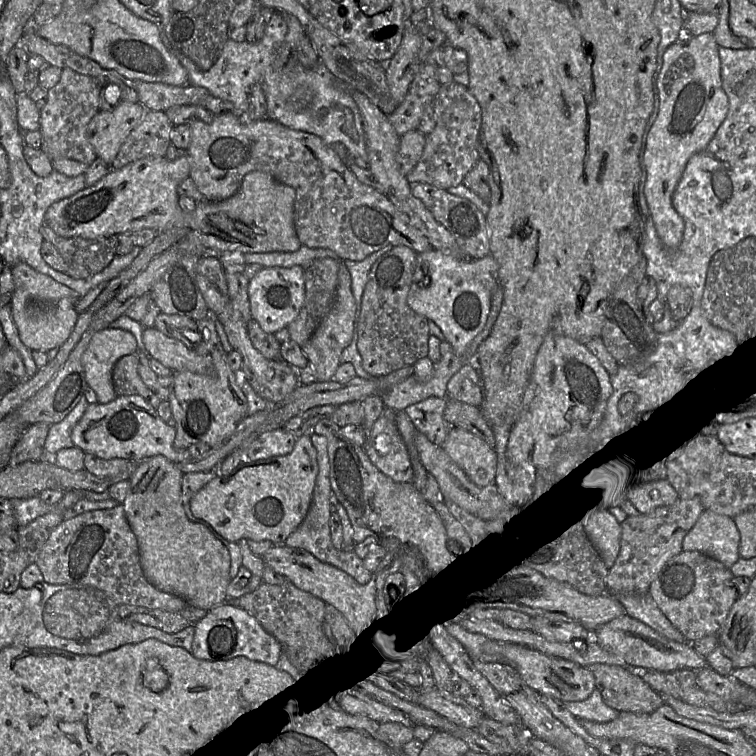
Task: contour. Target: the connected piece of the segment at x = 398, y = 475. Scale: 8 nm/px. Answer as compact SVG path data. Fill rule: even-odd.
M385 408L378 417L365 447L366 454L372 464L393 481L413 482L409 451L395 423L395 413Z

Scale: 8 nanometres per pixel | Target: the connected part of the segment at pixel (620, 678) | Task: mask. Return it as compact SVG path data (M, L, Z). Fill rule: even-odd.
M592 664L587 667L595 676L595 686L601 692L604 702L620 712L652 713L664 703L660 693L646 683L641 673L628 666Z

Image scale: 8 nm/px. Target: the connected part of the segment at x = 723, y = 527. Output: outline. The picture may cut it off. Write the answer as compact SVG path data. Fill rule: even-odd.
M704 510L683 539L683 551L699 551L730 568L739 558L740 534L734 519Z

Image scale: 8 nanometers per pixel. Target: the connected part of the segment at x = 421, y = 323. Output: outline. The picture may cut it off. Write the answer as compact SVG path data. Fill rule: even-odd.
M394 246L370 269L361 299L357 347L362 366L372 378L384 377L406 366L414 366L420 359L429 358L429 320L407 304L416 256L408 246Z

